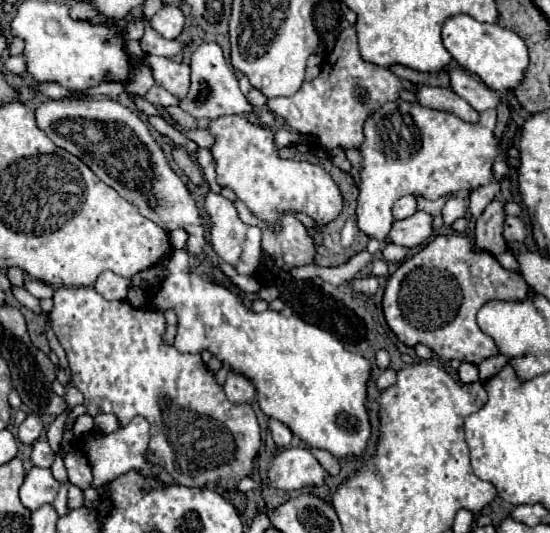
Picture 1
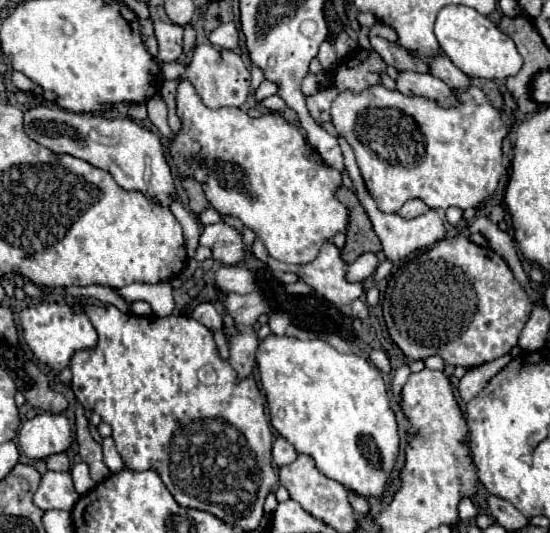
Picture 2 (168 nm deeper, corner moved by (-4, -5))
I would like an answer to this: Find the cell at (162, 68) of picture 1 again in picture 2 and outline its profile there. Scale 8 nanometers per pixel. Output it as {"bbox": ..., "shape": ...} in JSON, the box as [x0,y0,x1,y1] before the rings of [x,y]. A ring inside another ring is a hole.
{"bbox":[168,79,350,263],"shape":[[[186,79],[178,85],[176,113],[180,119],[188,119],[192,123],[190,133],[176,133],[168,145],[172,161],[178,167],[178,175],[196,179],[204,187],[210,207],[220,215],[240,219],[242,225],[252,229],[264,243],[270,257],[284,263],[312,263],[324,243],[328,243],[336,233],[344,233],[348,229],[350,211],[334,197],[336,185],[342,183],[342,173],[330,165],[310,159],[312,147],[306,137],[280,113],[268,113],[252,119],[238,107],[212,111],[202,103],[200,95],[196,95],[196,89]]]}

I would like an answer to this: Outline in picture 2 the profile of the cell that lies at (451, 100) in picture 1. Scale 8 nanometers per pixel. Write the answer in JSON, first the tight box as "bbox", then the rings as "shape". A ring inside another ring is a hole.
{"bbox":[396,71,458,107],"shape":[[[398,71],[396,87],[404,95],[422,95],[422,97],[438,101],[444,107],[452,107],[452,105],[458,103],[452,89],[444,81],[432,77],[430,73]]]}

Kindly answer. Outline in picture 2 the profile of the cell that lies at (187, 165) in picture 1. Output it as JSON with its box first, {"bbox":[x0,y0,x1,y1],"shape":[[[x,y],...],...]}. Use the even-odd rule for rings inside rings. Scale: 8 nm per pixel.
{"bbox":[182,179,208,215],"shape":[[[184,179],[184,181],[182,181],[182,187],[184,187],[186,193],[188,193],[188,207],[190,207],[190,211],[192,211],[194,215],[200,215],[202,211],[206,211],[208,199],[206,199],[206,195],[204,195],[202,185],[196,183],[194,179]]]}

